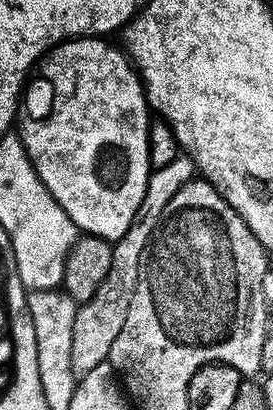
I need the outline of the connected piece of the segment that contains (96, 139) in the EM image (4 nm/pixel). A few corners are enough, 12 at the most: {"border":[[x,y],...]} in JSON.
{"border":[[49,49],[18,133],[77,231],[126,236],[154,167],[135,66]]}

